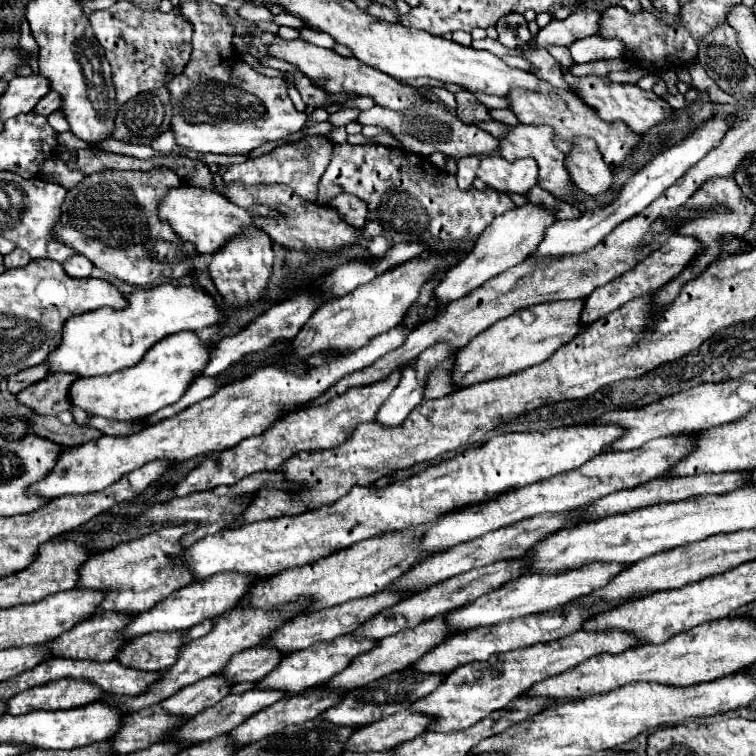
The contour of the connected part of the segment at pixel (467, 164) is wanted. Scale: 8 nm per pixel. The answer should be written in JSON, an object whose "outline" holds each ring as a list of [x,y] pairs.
{"outline":[[[467,155],[465,159],[459,159],[457,161],[457,183],[459,183],[459,187],[463,189],[463,191],[467,191],[467,189],[471,189],[471,183],[473,183],[473,179],[477,177],[475,173],[477,173],[477,167],[479,167],[479,161],[481,159],[477,159],[477,155]]]}

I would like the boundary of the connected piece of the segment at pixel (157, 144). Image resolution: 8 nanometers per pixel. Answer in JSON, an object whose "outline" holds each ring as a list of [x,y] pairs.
{"outline":[[[171,129],[167,130],[166,132],[156,137],[151,142],[150,146],[155,151],[158,152],[162,151],[163,153],[178,151],[178,146],[175,143],[175,138],[173,137]]]}

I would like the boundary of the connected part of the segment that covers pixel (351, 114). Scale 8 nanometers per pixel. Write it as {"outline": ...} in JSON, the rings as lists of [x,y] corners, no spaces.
{"outline":[[[357,108],[354,109],[342,109],[337,113],[330,115],[328,121],[330,121],[334,126],[346,126],[352,121],[355,121],[360,113]]]}

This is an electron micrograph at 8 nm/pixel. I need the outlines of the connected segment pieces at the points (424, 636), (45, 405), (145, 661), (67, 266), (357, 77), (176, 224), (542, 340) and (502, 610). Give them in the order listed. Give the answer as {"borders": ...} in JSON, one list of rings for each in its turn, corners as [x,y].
{"borders":[[[[437,615],[435,619],[419,623],[413,629],[407,629],[397,635],[389,635],[389,637],[381,639],[373,651],[355,657],[353,663],[345,671],[337,673],[327,685],[329,685],[329,689],[347,689],[347,691],[355,689],[355,687],[363,687],[375,679],[381,679],[389,673],[395,673],[395,671],[401,671],[401,669],[413,665],[417,659],[421,659],[421,655],[425,655],[425,651],[431,651],[437,643],[443,643],[447,637],[449,637],[449,631],[445,631],[445,615]]],[[[47,375],[47,379],[29,385],[17,395],[17,401],[41,415],[59,415],[69,407],[69,383],[73,375]]],[[[187,631],[171,633],[147,633],[135,637],[117,655],[117,661],[141,671],[165,671],[177,661],[177,651],[183,647],[183,637]]],[[[73,255],[69,259],[65,259],[63,269],[67,271],[67,275],[71,277],[89,277],[93,271],[93,263],[89,263],[89,259],[85,259],[83,255]]],[[[297,39],[297,41],[279,41],[275,45],[269,47],[269,55],[277,57],[277,59],[285,59],[289,61],[291,65],[295,65],[301,73],[305,73],[315,85],[319,85],[317,81],[323,77],[327,79],[327,83],[319,85],[323,87],[327,93],[357,93],[357,95],[369,95],[375,99],[377,105],[381,107],[389,107],[393,111],[405,111],[417,103],[425,103],[427,99],[421,99],[415,95],[415,87],[409,87],[409,85],[403,85],[399,83],[397,79],[389,79],[389,75],[381,73],[381,71],[375,71],[373,67],[361,63],[359,59],[355,57],[341,57],[337,55],[335,51],[331,49],[321,49],[313,43],[307,43],[303,39]]],[[[189,183],[173,187],[173,191],[169,191],[165,199],[161,199],[161,203],[157,205],[157,217],[169,223],[169,227],[175,231],[175,235],[179,235],[179,239],[193,243],[199,253],[215,253],[231,237],[241,233],[245,227],[253,225],[253,215],[247,209],[233,205],[217,191],[195,187]]],[[[573,299],[573,301],[553,301],[553,303],[541,303],[541,305],[531,305],[521,309],[519,313],[513,313],[497,323],[493,323],[489,329],[479,333],[475,339],[469,341],[463,349],[457,351],[457,363],[453,369],[453,381],[459,387],[469,387],[473,383],[513,375],[517,371],[523,371],[525,367],[533,367],[557,347],[563,347],[569,343],[569,339],[575,339],[581,333],[581,307],[583,299]]],[[[589,563],[589,567],[579,567],[577,571],[567,571],[565,575],[523,575],[521,579],[515,579],[489,595],[483,595],[483,597],[475,599],[473,603],[453,609],[449,615],[449,629],[453,633],[461,633],[461,631],[469,631],[475,627],[495,625],[505,619],[517,619],[517,617],[527,617],[533,613],[565,607],[565,605],[573,603],[573,599],[579,599],[581,595],[589,595],[589,593],[593,593],[593,589],[605,587],[605,583],[609,583],[609,579],[613,579],[613,575],[619,575],[625,567],[627,567],[627,563],[625,565],[621,565],[621,563]]]]}

